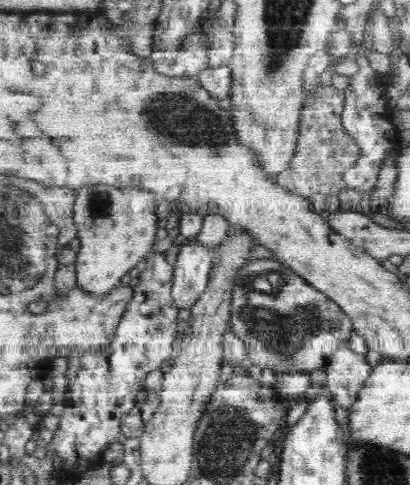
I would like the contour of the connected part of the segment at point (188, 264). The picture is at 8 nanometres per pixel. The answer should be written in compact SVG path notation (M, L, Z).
M195 240L182 241L172 276L172 297L177 307L190 309L201 298L209 278L211 256L211 250Z

